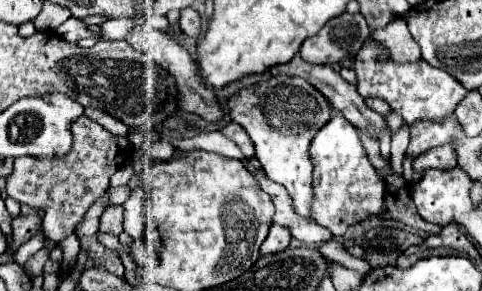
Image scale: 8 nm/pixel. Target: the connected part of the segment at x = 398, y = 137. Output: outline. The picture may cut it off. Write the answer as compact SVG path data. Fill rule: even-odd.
M404 122L398 133L391 136L390 162L392 169L398 175L403 175L402 160L410 140L410 130Z

